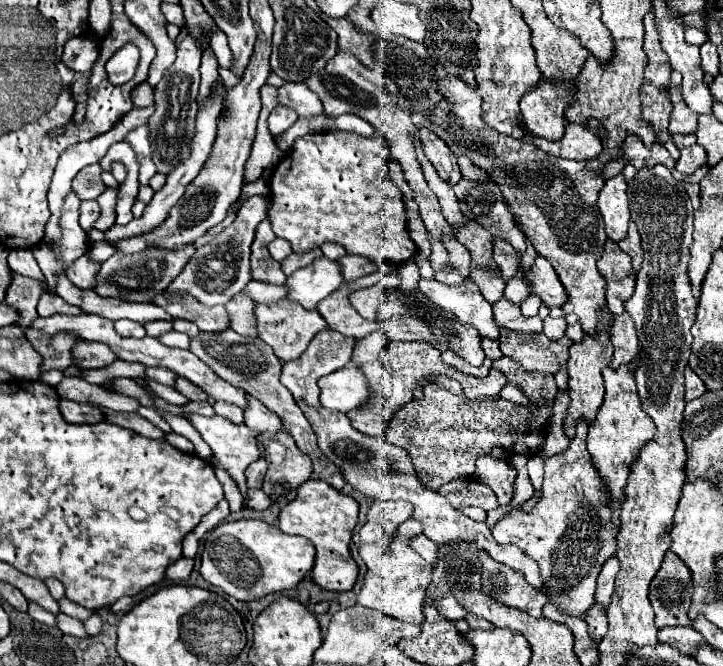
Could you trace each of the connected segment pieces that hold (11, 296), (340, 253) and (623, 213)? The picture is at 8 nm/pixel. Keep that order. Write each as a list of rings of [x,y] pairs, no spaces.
[[[13,276],[13,282],[11,282],[11,288],[7,290],[7,300],[9,304],[15,304],[15,308],[19,308],[19,326],[25,330],[27,324],[31,320],[37,318],[37,302],[43,294],[43,286],[33,282],[33,280],[25,280],[25,278],[19,278],[19,276]]]
[[[325,243],[321,247],[321,251],[330,260],[338,260],[347,254],[345,249],[337,243]]]
[[[621,174],[605,182],[603,190],[599,192],[597,206],[605,222],[607,238],[613,242],[621,242],[627,236],[627,224],[629,224],[627,184]]]

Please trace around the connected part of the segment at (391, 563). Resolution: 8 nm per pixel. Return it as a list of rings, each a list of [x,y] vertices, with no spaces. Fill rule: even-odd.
[[[409,518],[407,522],[403,522],[399,526],[399,532],[395,534],[395,542],[391,542],[391,552],[389,552],[389,548],[381,548],[375,544],[361,546],[359,554],[361,554],[363,562],[367,564],[367,574],[363,580],[363,588],[357,596],[357,604],[375,608],[387,616],[393,616],[393,618],[409,622],[409,624],[423,624],[425,618],[421,612],[421,604],[423,604],[427,584],[431,580],[431,564],[427,564],[409,546],[411,536],[417,536],[417,534],[421,534],[421,524],[415,518]],[[377,551],[378,554],[389,554],[389,558],[377,560]]]

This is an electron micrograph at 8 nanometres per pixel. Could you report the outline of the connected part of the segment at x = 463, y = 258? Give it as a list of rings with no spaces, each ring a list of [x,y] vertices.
[[[445,236],[445,238],[443,238],[443,246],[447,248],[455,270],[457,270],[463,278],[467,278],[467,276],[469,276],[469,264],[471,264],[469,250],[467,250],[457,238],[451,238],[451,236]]]

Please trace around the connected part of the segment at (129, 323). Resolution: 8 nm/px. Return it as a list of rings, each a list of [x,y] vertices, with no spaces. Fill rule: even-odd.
[[[117,320],[115,322],[115,330],[123,338],[143,338],[147,334],[145,328],[143,328],[143,324],[133,322],[133,320]]]

